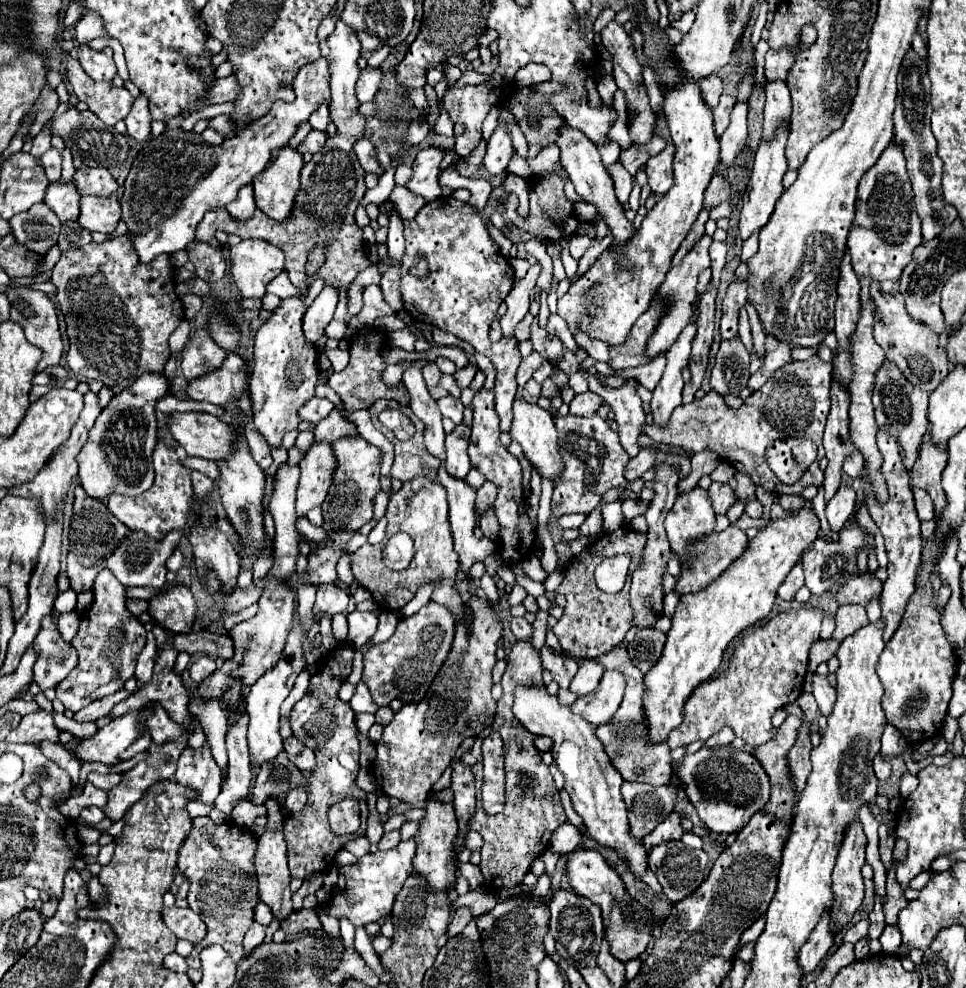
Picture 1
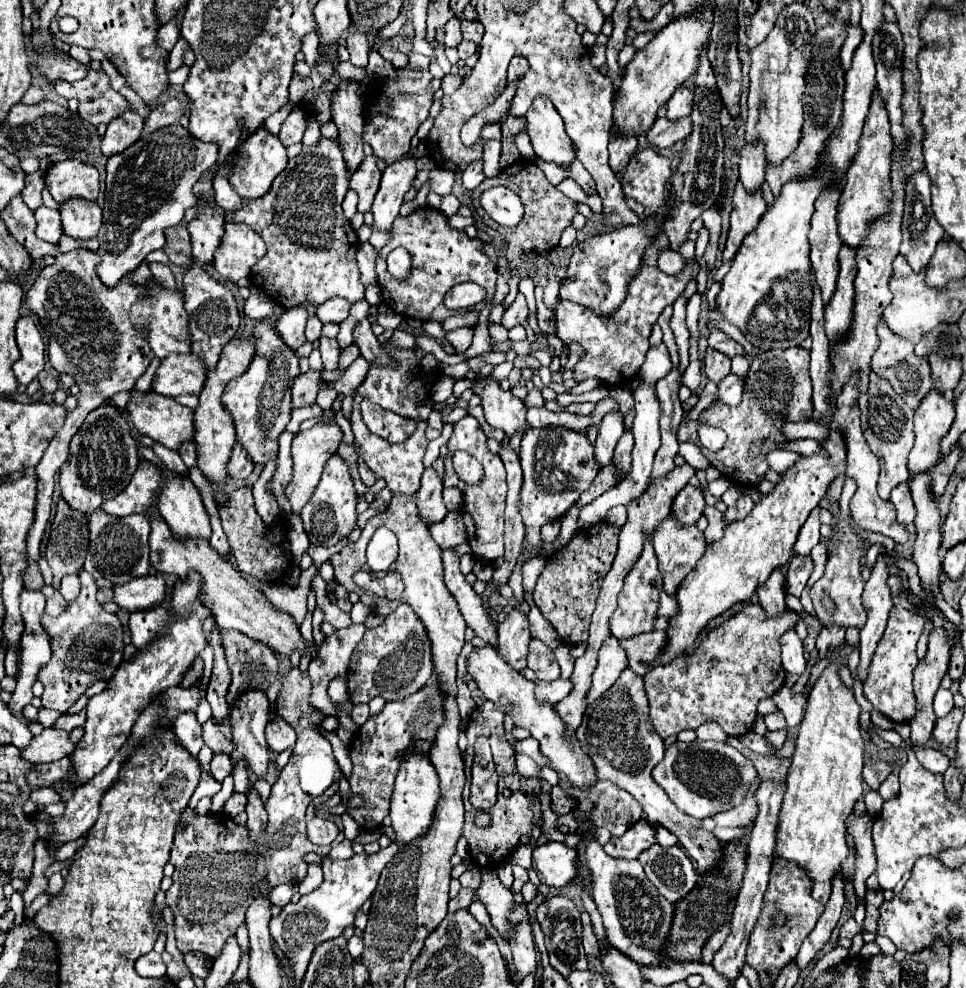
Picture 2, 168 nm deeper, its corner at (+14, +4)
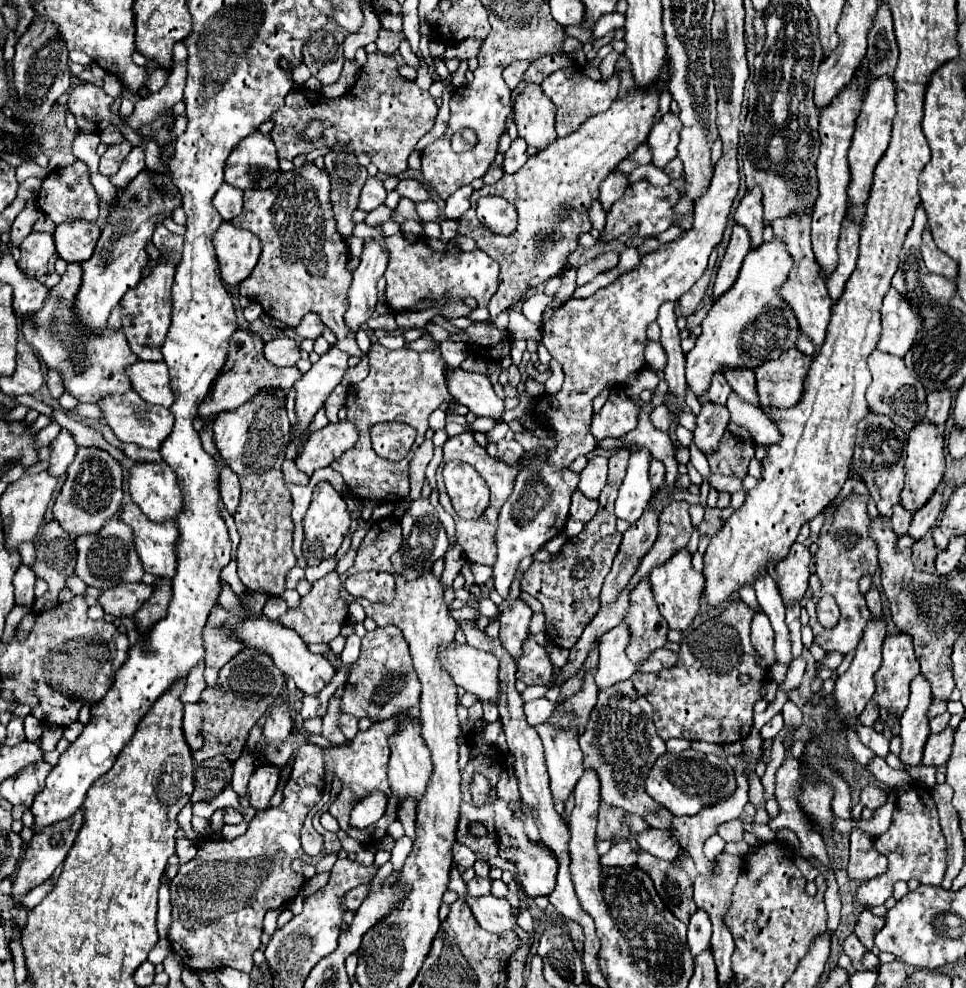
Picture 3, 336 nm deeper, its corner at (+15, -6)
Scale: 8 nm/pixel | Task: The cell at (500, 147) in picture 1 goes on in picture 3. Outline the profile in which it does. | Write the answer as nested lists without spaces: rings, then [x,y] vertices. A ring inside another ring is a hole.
[[[471,185],[459,187],[459,189],[447,199],[443,217],[445,217],[445,219],[459,219],[459,217],[469,209],[469,197],[471,197],[471,193],[473,193],[473,187],[471,187]]]

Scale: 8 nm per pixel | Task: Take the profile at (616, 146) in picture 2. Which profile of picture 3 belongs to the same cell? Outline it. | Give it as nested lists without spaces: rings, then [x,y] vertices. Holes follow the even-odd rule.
[[[611,171],[609,173],[609,177],[601,183],[601,195],[599,195],[599,201],[601,201],[601,205],[603,205],[603,209],[605,211],[609,211],[611,209],[611,205],[623,195],[623,191],[625,191],[625,187],[627,187],[627,181],[629,179],[629,175],[621,175],[621,171]]]

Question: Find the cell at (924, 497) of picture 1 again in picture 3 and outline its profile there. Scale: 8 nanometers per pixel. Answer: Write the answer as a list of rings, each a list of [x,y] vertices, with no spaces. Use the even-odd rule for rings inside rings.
[[[899,503],[893,505],[893,531],[897,535],[905,535],[907,529],[909,529],[909,523],[911,523],[911,511],[905,511],[905,507],[901,507]]]

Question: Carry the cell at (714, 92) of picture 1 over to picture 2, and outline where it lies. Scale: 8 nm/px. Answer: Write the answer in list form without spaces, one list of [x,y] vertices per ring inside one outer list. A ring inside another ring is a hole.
[[[680,87],[674,91],[674,95],[666,103],[666,119],[676,121],[690,115],[694,97],[690,97],[690,87]]]

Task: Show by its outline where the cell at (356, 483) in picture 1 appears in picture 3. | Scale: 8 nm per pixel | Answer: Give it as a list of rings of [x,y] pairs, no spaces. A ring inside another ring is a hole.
[[[329,481],[319,483],[313,491],[313,501],[303,517],[303,531],[305,531],[303,557],[307,559],[307,563],[319,565],[323,559],[335,557],[337,549],[341,547],[341,543],[349,531],[349,525],[351,525],[351,515],[349,515],[349,509],[347,509],[341,493],[337,493]]]

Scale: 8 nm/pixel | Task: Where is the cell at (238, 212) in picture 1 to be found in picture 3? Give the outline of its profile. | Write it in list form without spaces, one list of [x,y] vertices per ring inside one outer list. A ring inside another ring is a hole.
[[[223,183],[223,187],[213,197],[213,205],[225,221],[231,221],[233,217],[241,215],[241,211],[243,211],[243,191]]]

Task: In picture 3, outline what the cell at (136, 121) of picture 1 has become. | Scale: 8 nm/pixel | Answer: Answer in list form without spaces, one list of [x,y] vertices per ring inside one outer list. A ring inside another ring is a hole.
[[[123,139],[123,141],[117,143],[117,145],[109,145],[109,149],[105,151],[105,155],[101,157],[99,171],[101,171],[103,175],[107,175],[107,177],[115,175],[115,173],[119,171],[119,167],[121,167],[123,159],[127,157],[127,153],[129,153],[131,149],[133,149],[133,145],[131,145],[127,139]]]

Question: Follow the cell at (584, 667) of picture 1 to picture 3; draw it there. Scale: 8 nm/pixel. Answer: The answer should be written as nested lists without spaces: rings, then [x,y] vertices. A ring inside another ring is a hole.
[[[547,697],[541,699],[533,699],[525,703],[525,719],[529,725],[539,725],[545,723],[549,719],[549,715],[553,715],[553,707],[557,707],[557,703],[549,701]]]

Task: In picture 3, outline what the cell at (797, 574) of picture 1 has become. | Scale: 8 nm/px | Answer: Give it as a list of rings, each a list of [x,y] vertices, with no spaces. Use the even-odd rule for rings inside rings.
[[[755,611],[753,625],[751,625],[751,641],[753,647],[759,653],[761,667],[771,667],[775,663],[775,651],[773,651],[773,627],[769,623],[769,617],[765,611]]]

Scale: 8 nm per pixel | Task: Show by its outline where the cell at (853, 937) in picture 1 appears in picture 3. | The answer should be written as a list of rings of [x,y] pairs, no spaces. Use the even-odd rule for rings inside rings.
[[[851,933],[851,935],[845,939],[845,943],[843,943],[843,951],[851,957],[853,963],[857,963],[857,961],[861,961],[861,957],[863,957],[863,953],[865,953],[867,949],[865,949],[863,943],[857,939],[857,935]]]

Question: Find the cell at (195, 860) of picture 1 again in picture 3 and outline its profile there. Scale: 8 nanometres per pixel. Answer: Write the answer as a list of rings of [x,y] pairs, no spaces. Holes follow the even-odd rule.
[[[293,731],[291,737],[295,743],[295,761],[283,789],[283,803],[259,811],[247,831],[233,841],[201,839],[197,855],[183,863],[169,883],[173,919],[167,937],[171,949],[189,969],[219,971],[235,967],[251,971],[255,967],[253,953],[261,945],[265,913],[295,899],[305,883],[305,877],[291,869],[291,861],[295,857],[311,865],[319,861],[319,857],[309,857],[301,849],[299,831],[309,809],[321,801],[325,789],[323,749],[299,731]]]

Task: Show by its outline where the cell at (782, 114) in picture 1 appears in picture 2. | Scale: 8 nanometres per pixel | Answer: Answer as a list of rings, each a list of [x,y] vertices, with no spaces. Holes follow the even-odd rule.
[[[744,145],[740,151],[740,183],[748,193],[756,193],[764,185],[766,173],[766,159],[762,157],[762,145]]]

